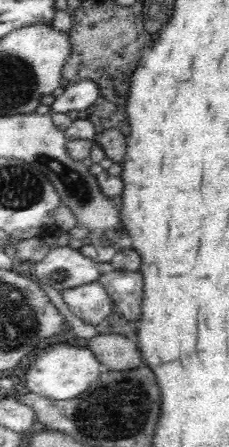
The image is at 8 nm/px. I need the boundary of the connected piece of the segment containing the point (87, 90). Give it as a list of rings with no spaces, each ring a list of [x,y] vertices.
[[[80,80],[76,84],[70,84],[64,88],[66,92],[56,98],[56,102],[50,106],[50,116],[54,114],[68,114],[68,112],[80,112],[88,110],[98,98],[100,88],[92,80]]]

